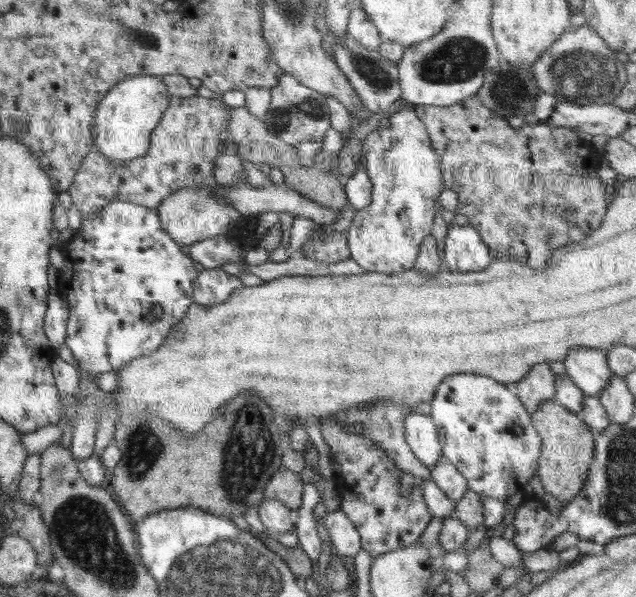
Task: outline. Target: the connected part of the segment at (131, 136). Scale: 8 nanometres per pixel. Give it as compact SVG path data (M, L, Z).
M137 75L119 81L98 104L93 125L94 151L119 166L146 155L154 128L159 125L171 96L162 76Z

